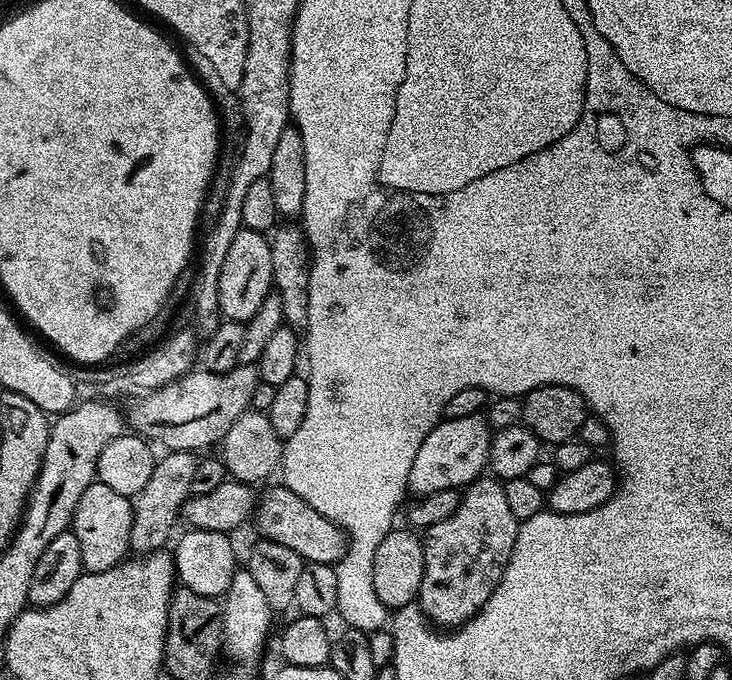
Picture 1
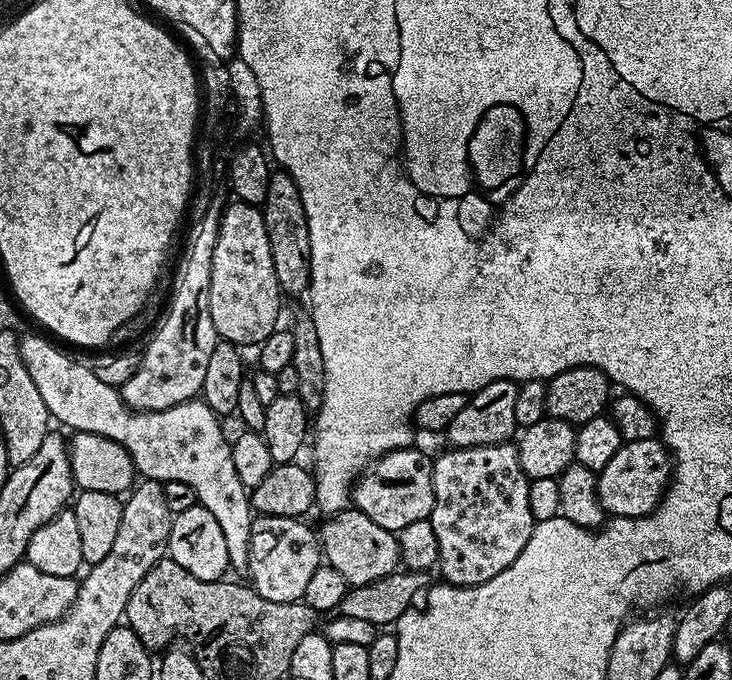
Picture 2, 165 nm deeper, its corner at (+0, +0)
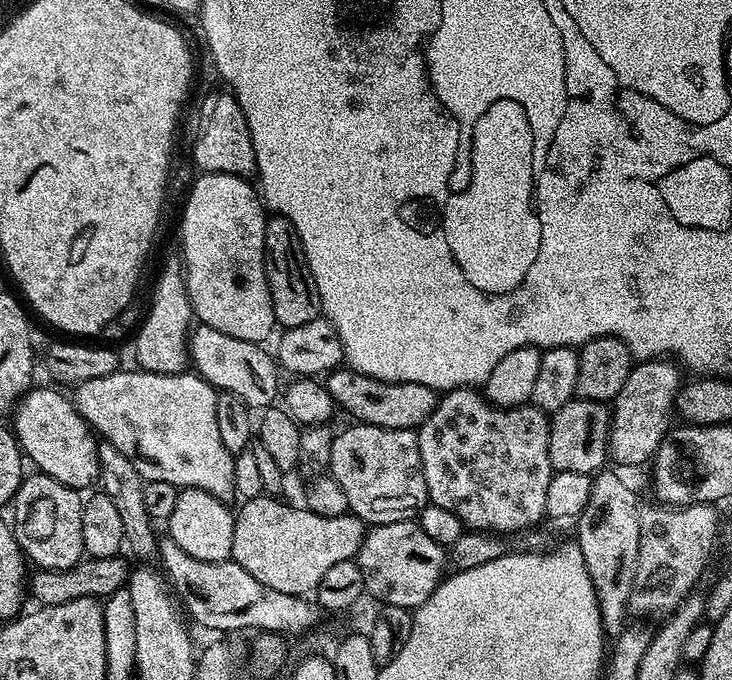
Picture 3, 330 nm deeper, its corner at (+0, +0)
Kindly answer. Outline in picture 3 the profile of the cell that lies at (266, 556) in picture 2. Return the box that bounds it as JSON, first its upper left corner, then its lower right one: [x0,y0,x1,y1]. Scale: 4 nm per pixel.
[231,494,366,597]

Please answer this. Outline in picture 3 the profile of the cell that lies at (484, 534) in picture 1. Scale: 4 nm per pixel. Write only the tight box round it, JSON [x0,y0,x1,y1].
[416,388,554,533]

